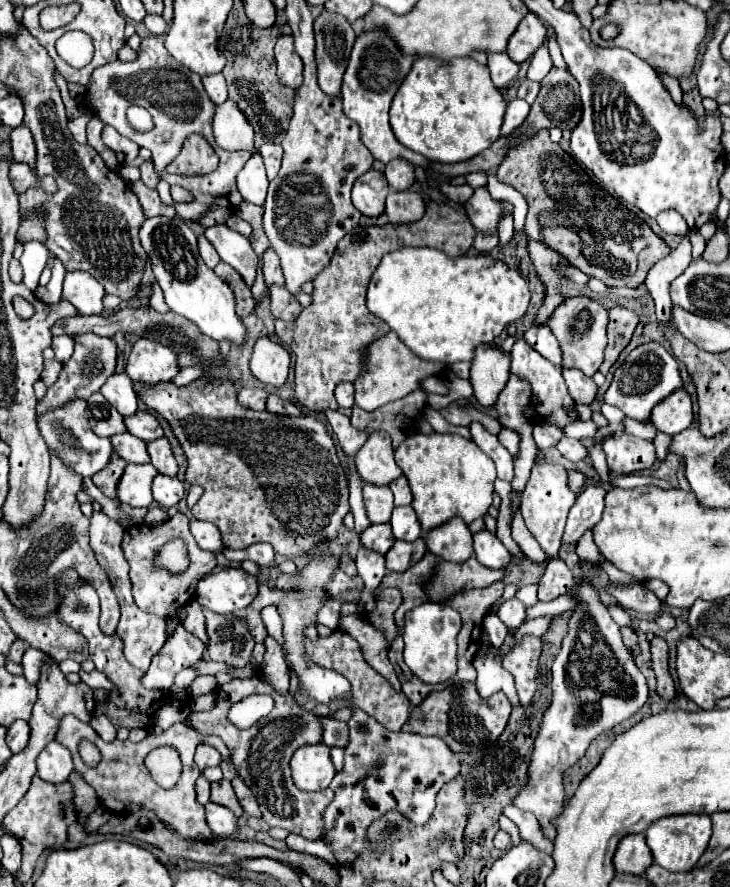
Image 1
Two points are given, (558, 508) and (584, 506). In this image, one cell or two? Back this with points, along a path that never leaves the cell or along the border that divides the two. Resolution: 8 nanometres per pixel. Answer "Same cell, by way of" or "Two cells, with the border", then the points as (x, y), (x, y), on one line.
Two cells, with the border (561, 545), (561, 537), (564, 533), (568, 512), (570, 511), (570, 508), (574, 506), (574, 502), (576, 502), (576, 498), (578, 496)

